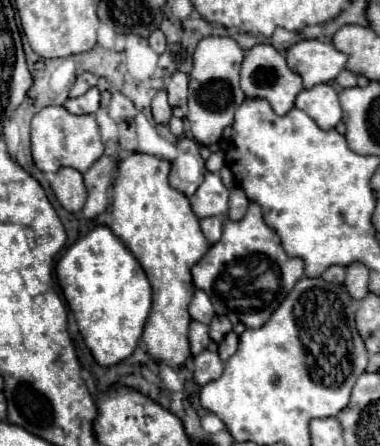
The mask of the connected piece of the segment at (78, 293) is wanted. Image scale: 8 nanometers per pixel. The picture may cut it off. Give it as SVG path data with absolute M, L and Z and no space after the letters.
M100 225L68 247L56 265L56 275L80 335L98 365L108 367L130 357L148 319L152 291L144 269L110 227Z

